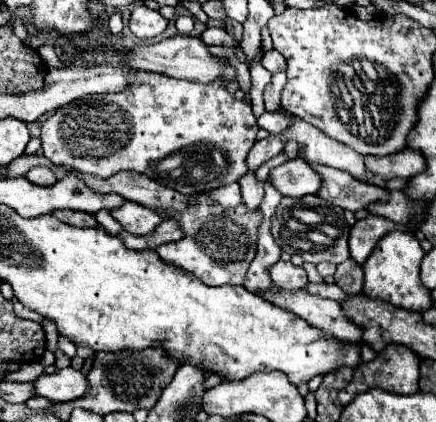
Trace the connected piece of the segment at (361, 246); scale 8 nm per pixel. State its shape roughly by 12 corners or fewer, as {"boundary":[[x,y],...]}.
{"boundary":[[368,215],[350,231],[350,257],[364,263],[388,231],[410,227]]}

